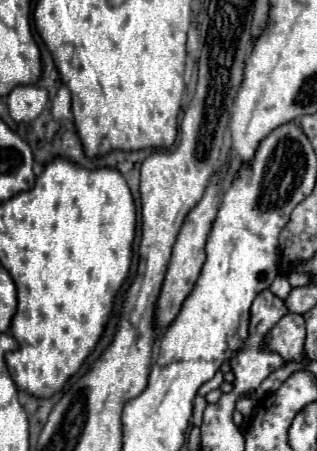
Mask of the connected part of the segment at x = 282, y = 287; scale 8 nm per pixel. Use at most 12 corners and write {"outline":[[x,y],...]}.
{"outline":[[278,276],[270,286],[284,300],[292,288],[284,276]]}

